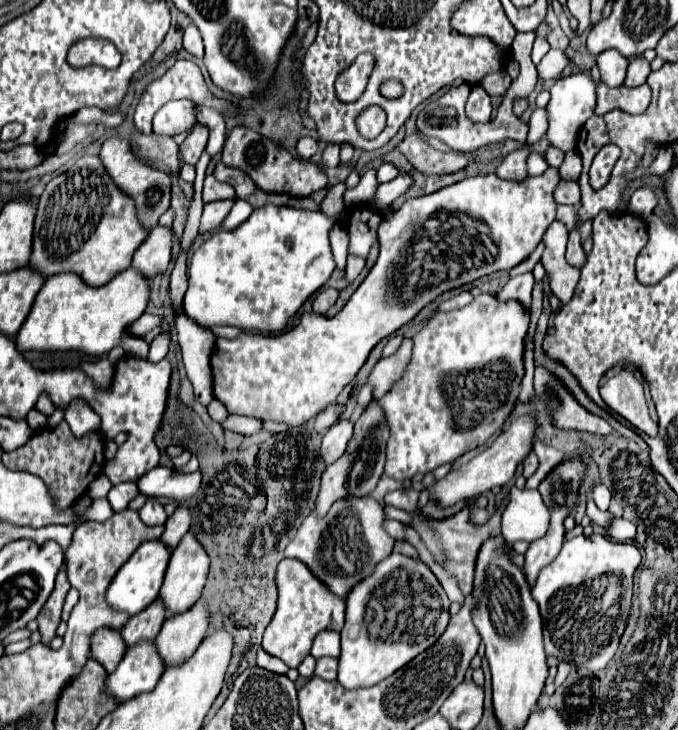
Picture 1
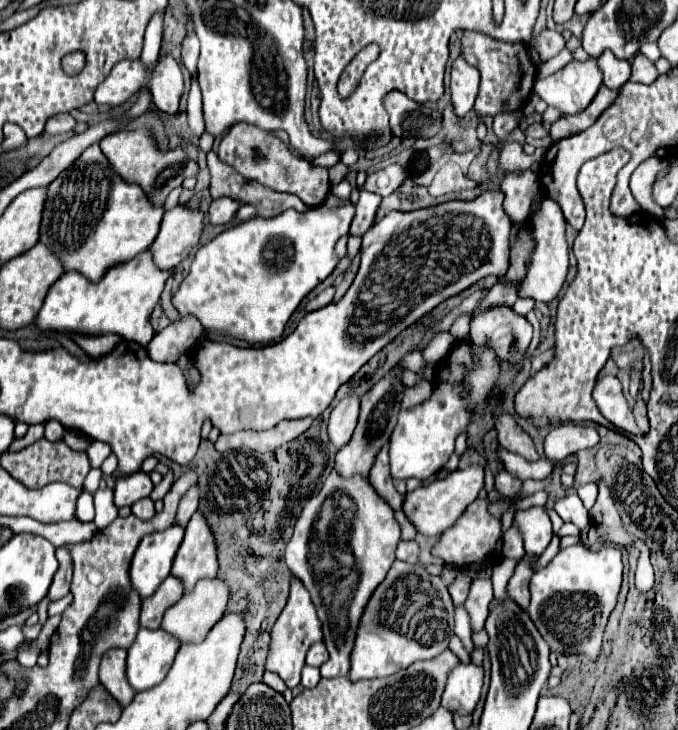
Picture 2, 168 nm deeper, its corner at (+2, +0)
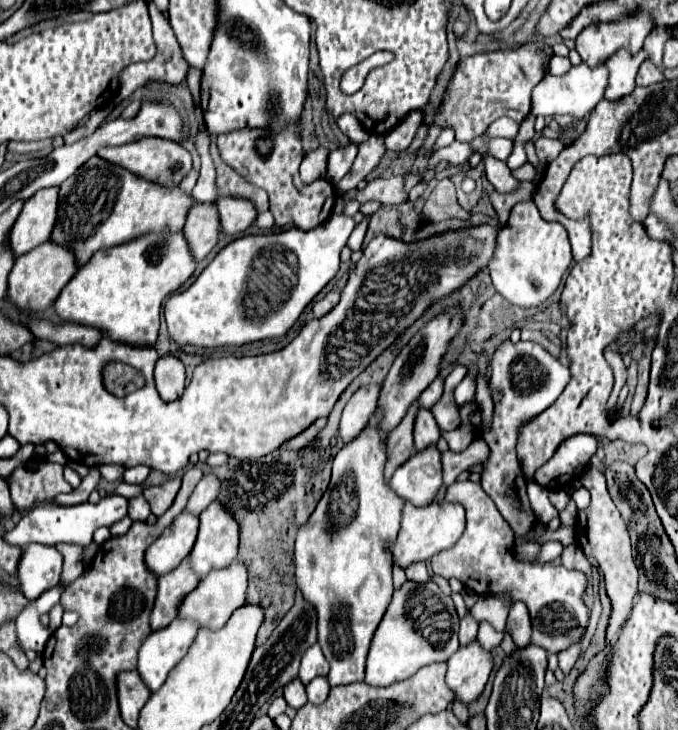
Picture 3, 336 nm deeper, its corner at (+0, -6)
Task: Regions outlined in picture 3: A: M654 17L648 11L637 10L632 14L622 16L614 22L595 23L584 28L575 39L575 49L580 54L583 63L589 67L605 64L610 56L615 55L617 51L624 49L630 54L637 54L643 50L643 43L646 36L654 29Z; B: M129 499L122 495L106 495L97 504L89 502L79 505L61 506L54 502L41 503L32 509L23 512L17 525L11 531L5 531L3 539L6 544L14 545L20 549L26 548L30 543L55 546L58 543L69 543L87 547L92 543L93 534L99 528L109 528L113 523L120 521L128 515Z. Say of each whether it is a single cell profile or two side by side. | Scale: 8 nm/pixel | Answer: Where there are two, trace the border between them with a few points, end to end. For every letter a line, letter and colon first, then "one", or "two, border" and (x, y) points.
A: one
B: one

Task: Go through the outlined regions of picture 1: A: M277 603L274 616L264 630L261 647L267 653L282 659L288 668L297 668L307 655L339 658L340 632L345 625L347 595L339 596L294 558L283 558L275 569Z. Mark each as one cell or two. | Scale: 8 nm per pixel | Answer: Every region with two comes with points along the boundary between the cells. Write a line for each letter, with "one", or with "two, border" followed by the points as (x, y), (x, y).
A: two, border (339, 632), (328, 628), (321, 630), (313, 638), (310, 653)

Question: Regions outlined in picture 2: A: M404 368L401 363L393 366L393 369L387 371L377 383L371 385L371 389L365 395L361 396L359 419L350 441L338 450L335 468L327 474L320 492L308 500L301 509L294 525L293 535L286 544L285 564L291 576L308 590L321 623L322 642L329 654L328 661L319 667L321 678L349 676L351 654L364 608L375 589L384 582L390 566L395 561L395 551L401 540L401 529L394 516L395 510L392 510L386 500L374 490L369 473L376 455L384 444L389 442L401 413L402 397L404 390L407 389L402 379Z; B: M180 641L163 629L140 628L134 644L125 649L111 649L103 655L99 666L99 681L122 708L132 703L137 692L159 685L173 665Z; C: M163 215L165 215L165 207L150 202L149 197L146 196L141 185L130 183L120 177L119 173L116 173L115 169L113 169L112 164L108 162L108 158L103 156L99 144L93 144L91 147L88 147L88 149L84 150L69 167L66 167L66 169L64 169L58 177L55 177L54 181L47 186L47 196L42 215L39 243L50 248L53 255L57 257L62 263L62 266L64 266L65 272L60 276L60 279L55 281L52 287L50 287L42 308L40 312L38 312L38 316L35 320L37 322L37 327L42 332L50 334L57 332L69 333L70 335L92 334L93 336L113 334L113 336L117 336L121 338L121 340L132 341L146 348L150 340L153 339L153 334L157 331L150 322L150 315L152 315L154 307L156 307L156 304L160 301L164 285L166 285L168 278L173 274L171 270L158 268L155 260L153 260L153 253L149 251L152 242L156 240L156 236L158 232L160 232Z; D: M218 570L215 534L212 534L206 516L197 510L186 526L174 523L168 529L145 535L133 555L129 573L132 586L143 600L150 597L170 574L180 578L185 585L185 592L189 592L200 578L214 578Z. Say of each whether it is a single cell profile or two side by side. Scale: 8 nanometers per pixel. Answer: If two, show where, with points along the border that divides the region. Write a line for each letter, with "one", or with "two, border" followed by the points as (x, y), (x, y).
A: two, border (335, 467), (343, 477), (359, 473), (368, 478)
B: two, border (127, 650), (125, 673), (127, 681), (137, 691)
C: two, border (148, 250), (114, 264), (96, 281), (89, 280), (79, 271), (65, 271)
D: two, border (185, 526), (182, 540), (173, 556), (170, 568), (171, 573)

